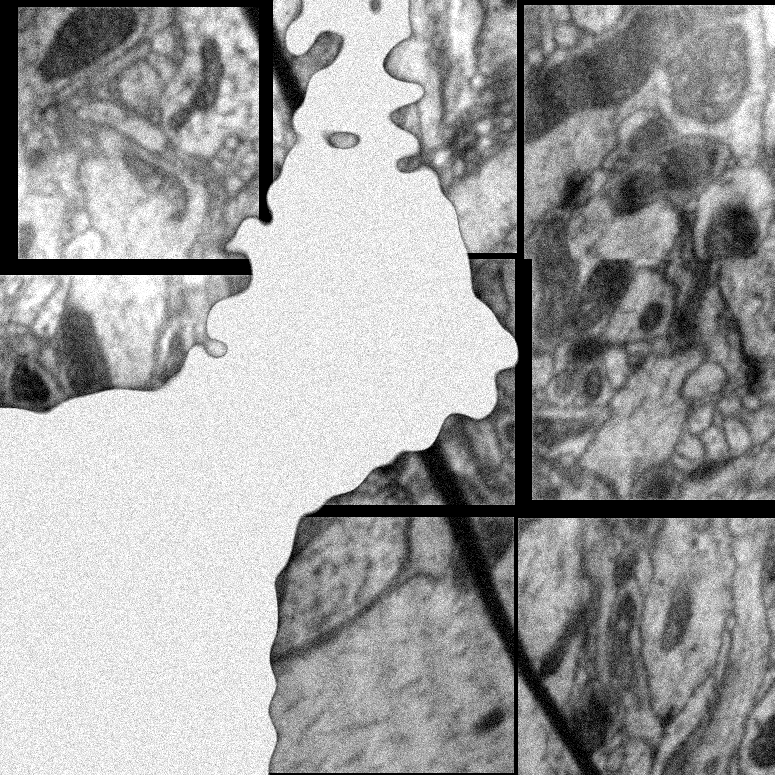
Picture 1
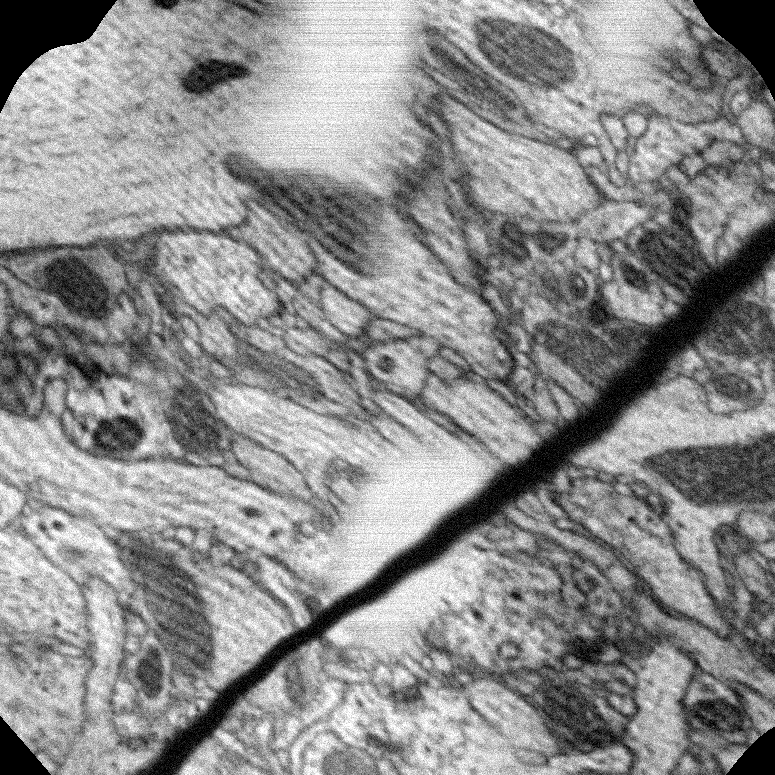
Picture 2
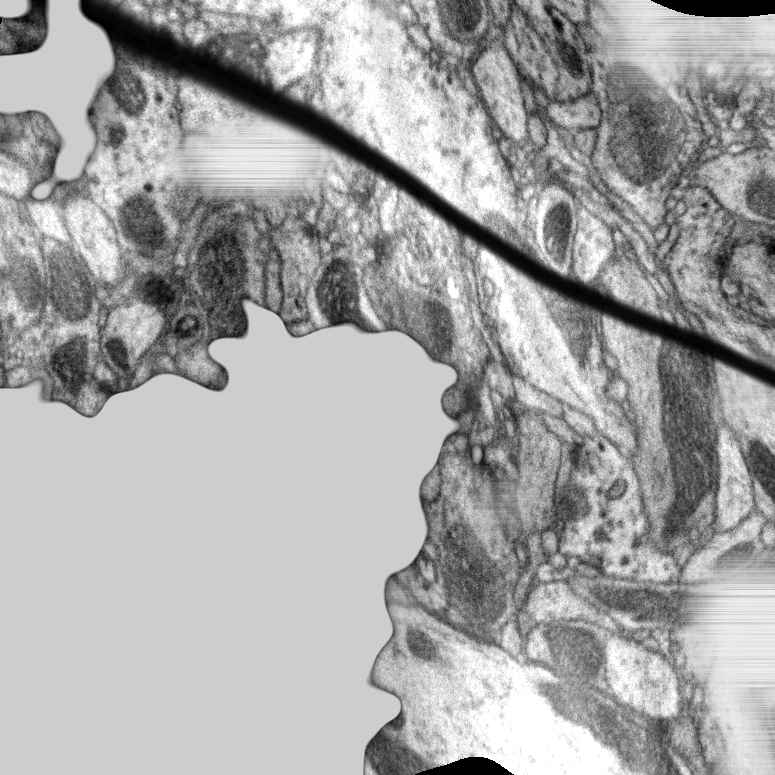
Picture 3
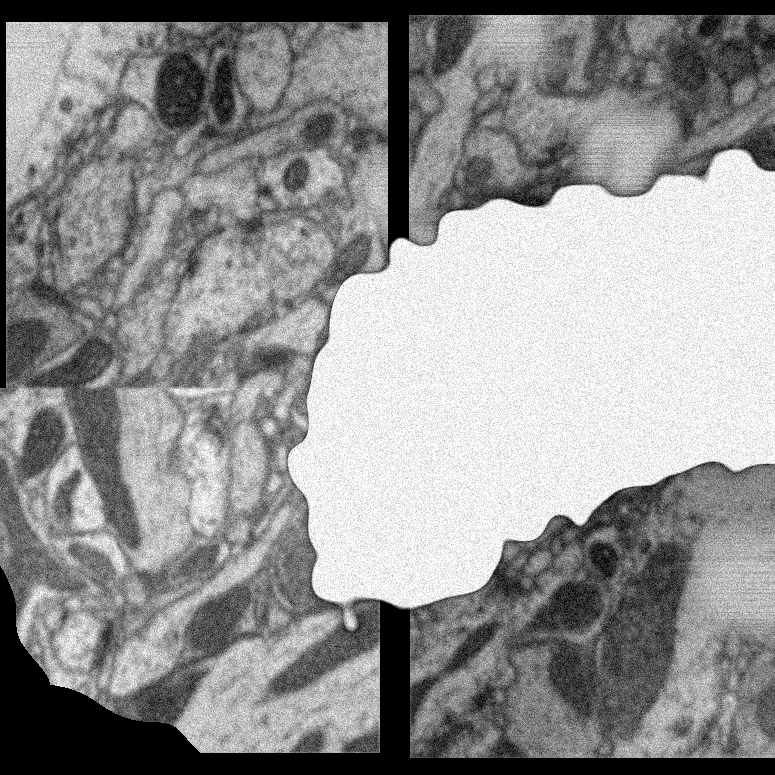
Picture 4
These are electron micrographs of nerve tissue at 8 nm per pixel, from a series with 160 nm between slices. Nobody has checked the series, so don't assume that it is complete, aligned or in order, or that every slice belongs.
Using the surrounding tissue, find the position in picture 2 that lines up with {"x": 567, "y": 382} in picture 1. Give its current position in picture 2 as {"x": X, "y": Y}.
{"x": 554, "y": 299}

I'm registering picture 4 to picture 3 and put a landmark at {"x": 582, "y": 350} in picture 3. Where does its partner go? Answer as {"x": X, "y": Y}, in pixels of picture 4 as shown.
{"x": 615, "y": 738}

